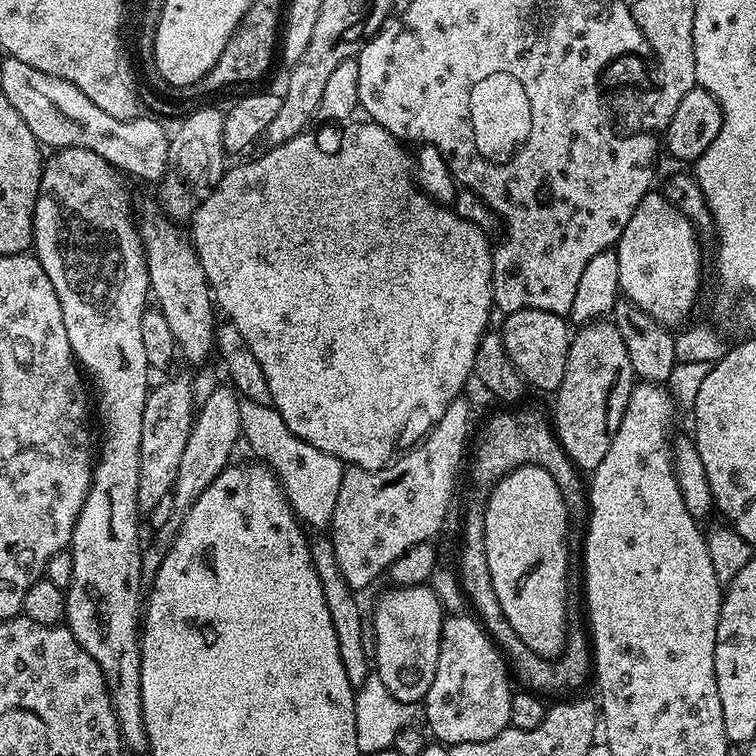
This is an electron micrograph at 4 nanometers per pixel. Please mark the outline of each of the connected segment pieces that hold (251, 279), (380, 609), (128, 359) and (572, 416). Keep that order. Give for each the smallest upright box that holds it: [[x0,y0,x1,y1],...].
[[190,122,494,472],[370,583,446,705],[32,148,150,752],[554,318,634,474]]

